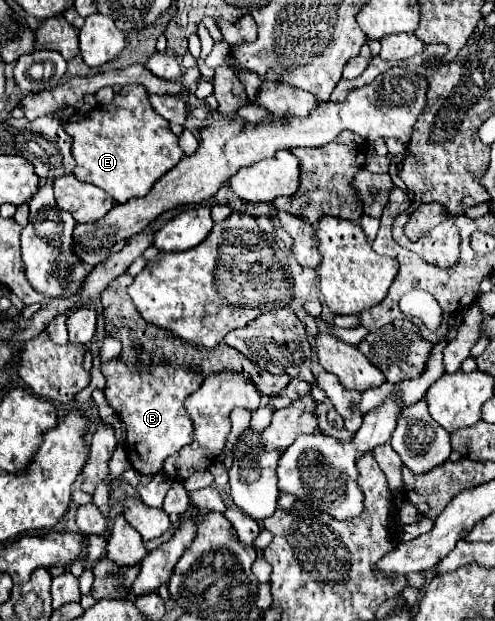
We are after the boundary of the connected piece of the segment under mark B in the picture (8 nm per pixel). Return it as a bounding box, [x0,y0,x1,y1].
[101,356,203,474]

